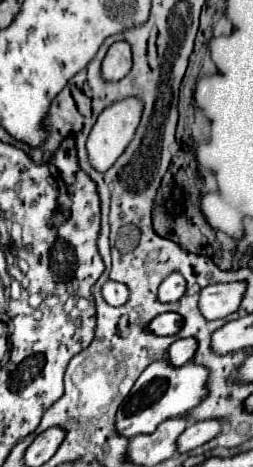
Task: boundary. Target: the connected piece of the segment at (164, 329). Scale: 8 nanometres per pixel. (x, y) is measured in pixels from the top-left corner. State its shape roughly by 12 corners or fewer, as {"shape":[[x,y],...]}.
{"shape":[[175,311],[157,315],[151,331],[175,335],[181,329],[181,315]]}

